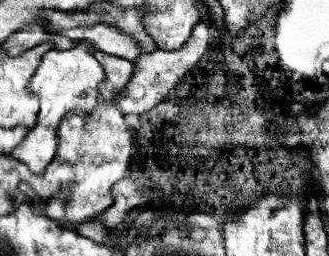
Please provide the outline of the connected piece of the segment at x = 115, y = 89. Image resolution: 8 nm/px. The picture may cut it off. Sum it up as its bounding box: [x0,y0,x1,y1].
[97,51,135,105]

